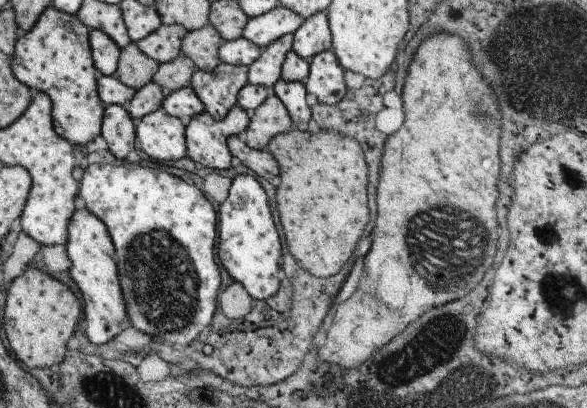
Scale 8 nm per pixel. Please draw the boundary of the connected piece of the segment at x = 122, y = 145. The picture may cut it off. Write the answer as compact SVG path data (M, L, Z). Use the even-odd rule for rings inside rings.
M110 104L104 107L101 135L106 139L111 153L126 162L130 151L134 151L136 139L135 120L129 114L126 106Z

